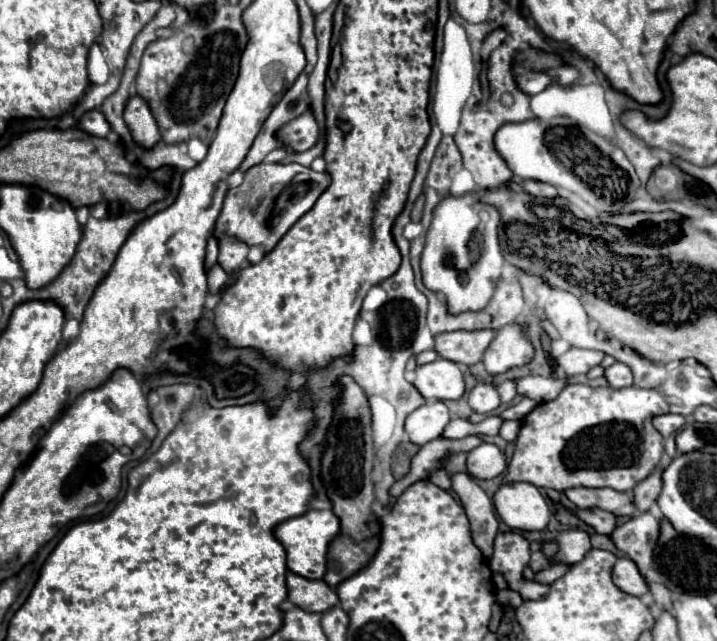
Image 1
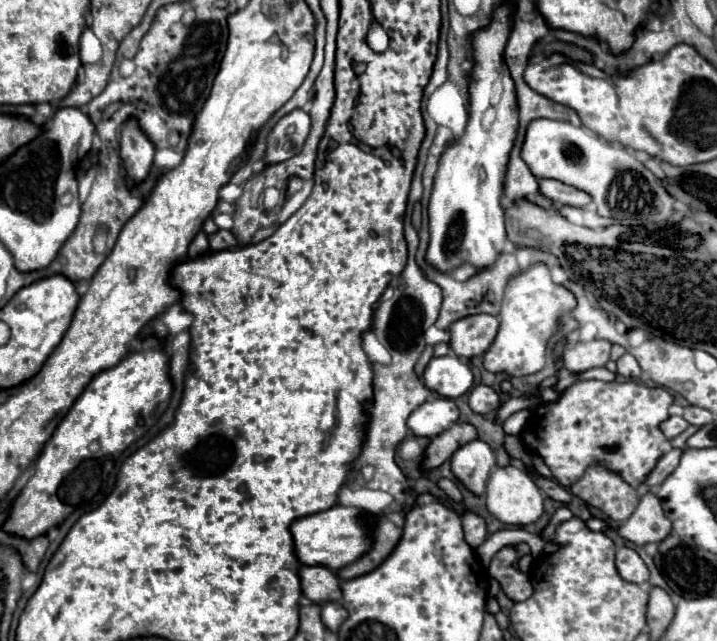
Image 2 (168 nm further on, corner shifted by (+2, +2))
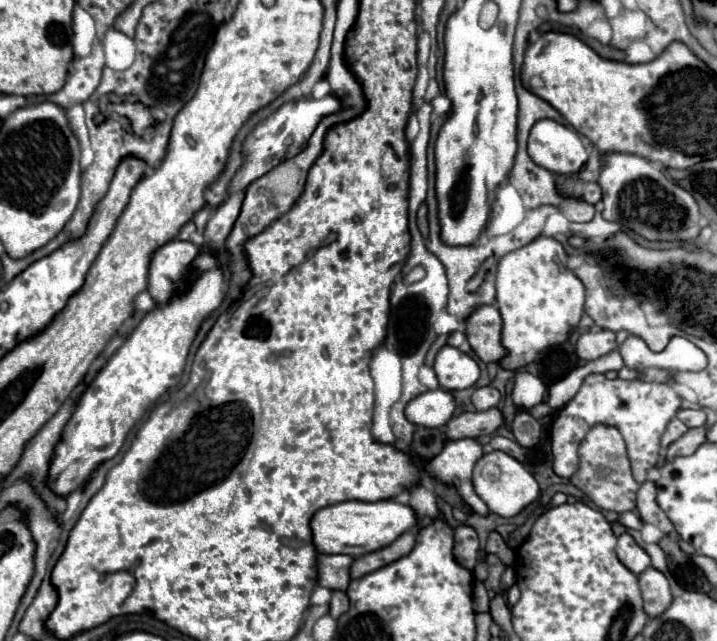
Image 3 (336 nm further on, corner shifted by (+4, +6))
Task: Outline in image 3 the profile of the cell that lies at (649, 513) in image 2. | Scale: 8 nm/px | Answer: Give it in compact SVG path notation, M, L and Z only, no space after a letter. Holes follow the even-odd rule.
M643 482L639 492L637 492L637 514L645 524L657 526L661 532L669 534L673 530L671 520L661 512L661 508L655 502L655 484L653 482Z

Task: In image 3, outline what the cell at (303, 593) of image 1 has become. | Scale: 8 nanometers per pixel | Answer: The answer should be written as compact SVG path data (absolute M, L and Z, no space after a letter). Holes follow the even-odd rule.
M319 554L317 556L317 584L325 586L329 590L347 590L349 586L349 566L351 566L351 556L327 556Z

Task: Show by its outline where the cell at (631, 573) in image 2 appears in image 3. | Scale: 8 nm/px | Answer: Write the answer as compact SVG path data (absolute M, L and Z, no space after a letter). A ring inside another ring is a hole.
M627 532L619 536L617 546L615 546L615 552L617 552L617 558L621 560L621 564L627 566L637 576L651 566L651 560L645 554L645 550L641 550Z

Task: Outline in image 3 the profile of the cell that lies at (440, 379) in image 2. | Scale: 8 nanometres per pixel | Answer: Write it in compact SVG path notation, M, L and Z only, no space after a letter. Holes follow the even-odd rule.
M443 346L437 352L433 370L437 374L439 386L445 390L451 390L451 392L471 388L479 378L477 362L469 354L457 350L453 346Z

